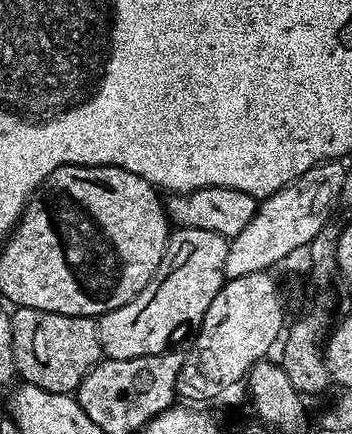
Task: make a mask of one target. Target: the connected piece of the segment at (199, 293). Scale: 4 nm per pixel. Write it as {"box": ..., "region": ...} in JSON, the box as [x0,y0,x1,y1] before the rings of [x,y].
{"box":[96,228,230,360],"region":[[[203,228],[174,229],[169,235],[163,260],[147,288],[143,288],[143,292],[139,292],[127,304],[96,319],[102,355],[115,360],[131,360],[139,356],[166,354],[169,350],[184,351],[196,338],[197,330],[203,324],[203,316],[207,316],[207,308],[211,308],[211,300],[215,300],[227,281],[225,265],[229,243],[230,239],[215,232],[203,232]]]}

